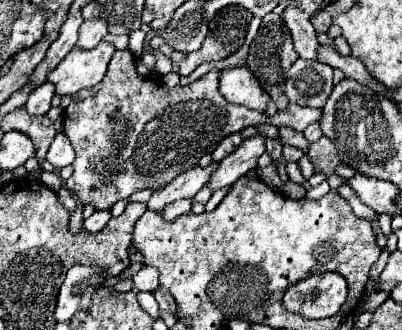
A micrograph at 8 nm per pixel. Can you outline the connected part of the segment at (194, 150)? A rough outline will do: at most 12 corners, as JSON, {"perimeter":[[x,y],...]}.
{"perimeter":[[114,51],[72,95],[66,181],[110,209],[196,167],[224,137],[304,131],[322,109],[230,105],[212,69],[186,87]]}

